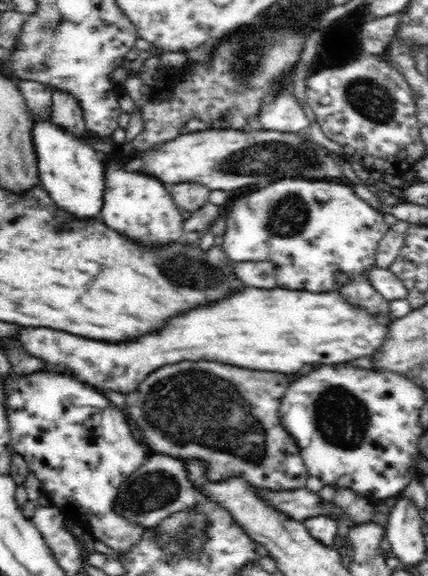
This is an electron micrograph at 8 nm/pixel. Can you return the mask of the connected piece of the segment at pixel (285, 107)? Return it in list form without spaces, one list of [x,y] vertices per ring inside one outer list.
[[[282,94],[260,108],[258,120],[263,130],[282,133],[300,133],[310,124],[296,97]]]

